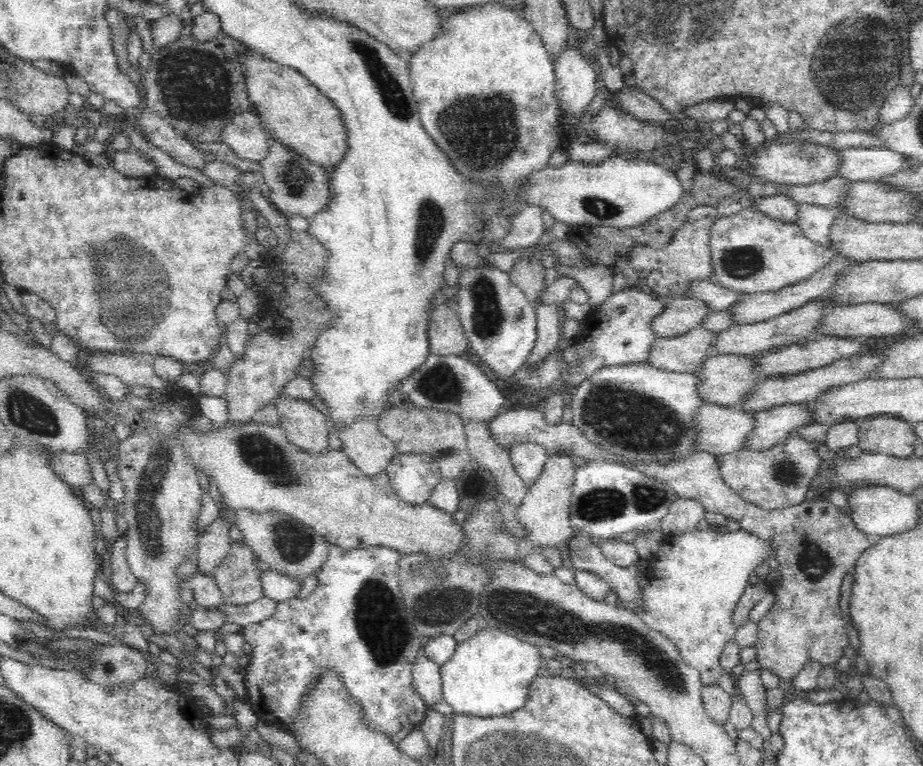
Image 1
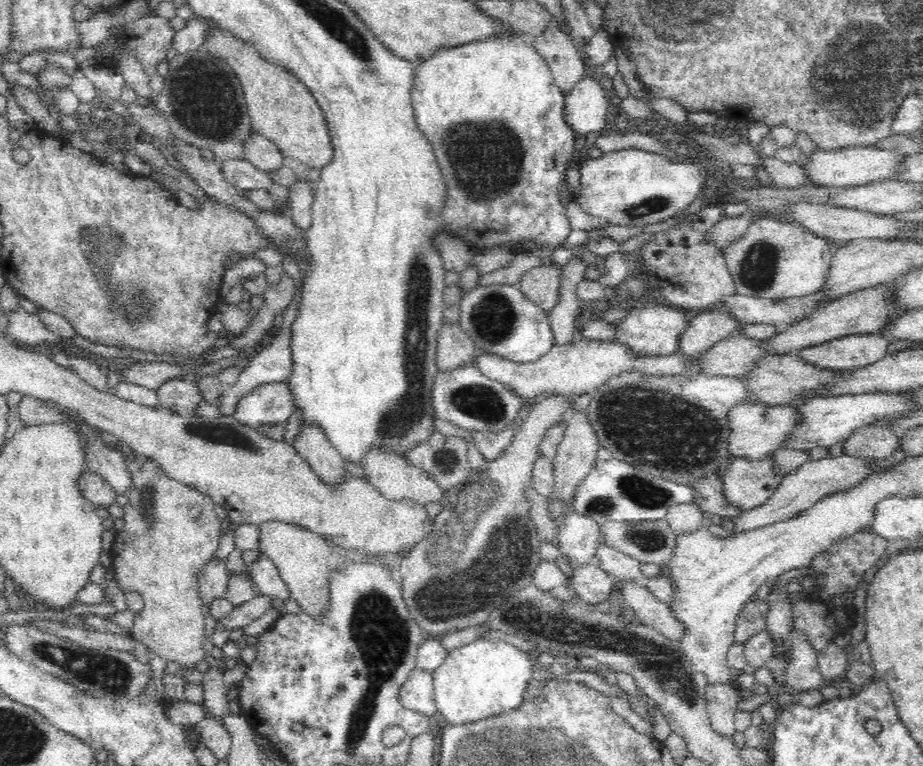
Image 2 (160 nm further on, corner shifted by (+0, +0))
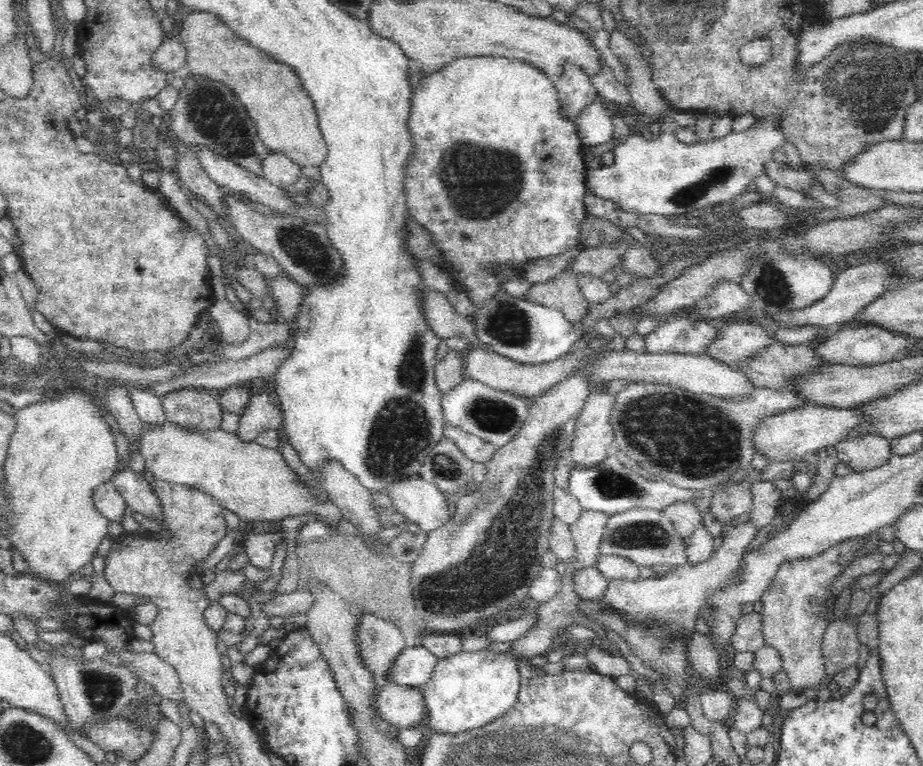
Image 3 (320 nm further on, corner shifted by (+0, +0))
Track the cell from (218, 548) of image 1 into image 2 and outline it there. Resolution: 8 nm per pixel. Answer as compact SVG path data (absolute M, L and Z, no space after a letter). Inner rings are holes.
M212 554L212 558L206 562L199 574L198 585L199 595L206 606L210 606L214 600L225 598L230 578L226 570L226 561L219 561L218 557Z

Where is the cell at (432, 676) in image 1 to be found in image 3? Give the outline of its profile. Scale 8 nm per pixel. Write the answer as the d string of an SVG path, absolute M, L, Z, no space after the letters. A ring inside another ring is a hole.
M388 683L375 696L380 718L395 728L418 727L427 714L422 686Z

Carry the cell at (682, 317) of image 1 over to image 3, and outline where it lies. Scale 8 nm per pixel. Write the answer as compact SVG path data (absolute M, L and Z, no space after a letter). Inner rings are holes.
M730 321L730 326L719 330L719 338L704 354L728 365L750 361L778 342L773 336L758 324Z

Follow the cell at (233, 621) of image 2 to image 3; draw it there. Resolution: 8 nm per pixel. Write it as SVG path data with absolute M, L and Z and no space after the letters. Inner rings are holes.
M298 589L285 595L272 596L270 600L261 604L261 608L269 619L273 616L282 616L286 619L288 616L306 615L312 604L314 604L314 593Z

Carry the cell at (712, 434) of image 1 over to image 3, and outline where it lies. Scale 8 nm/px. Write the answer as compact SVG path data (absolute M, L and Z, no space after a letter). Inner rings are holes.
M807 404L804 408L788 410L782 414L764 416L758 422L755 435L755 450L767 458L767 462L807 459L821 448L836 447L851 439L856 426L864 424L860 409L843 409L824 405Z

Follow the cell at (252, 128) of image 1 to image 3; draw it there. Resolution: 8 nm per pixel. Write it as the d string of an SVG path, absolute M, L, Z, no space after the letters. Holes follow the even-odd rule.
M268 152L262 164L263 176L272 184L282 186L292 186L301 175L301 166L292 162L281 152Z

